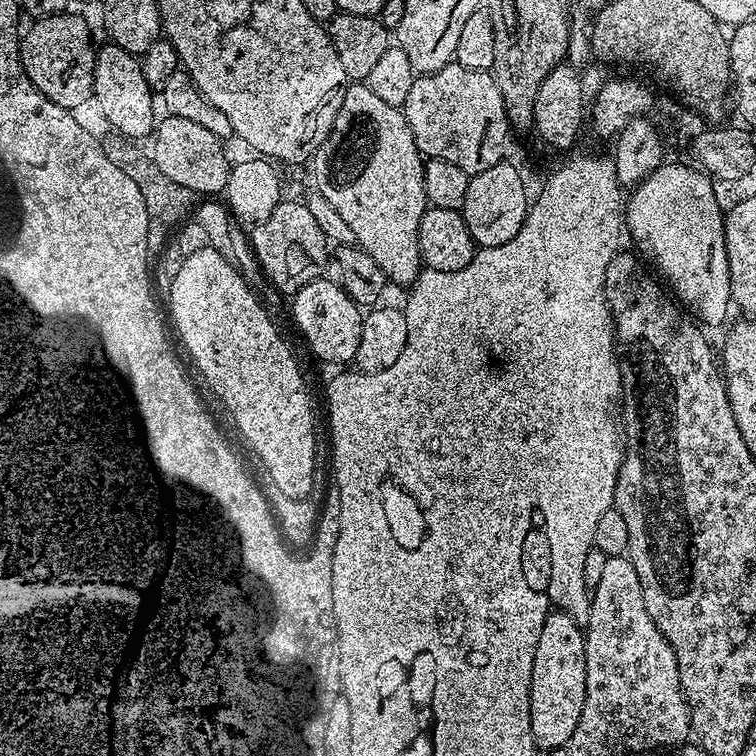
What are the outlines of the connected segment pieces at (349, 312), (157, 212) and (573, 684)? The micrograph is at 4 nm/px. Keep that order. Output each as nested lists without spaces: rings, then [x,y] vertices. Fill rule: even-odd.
[[[317,278],[314,280],[311,280],[310,283],[308,283],[306,286],[302,286],[302,290],[298,290],[292,297],[292,320],[294,323],[296,323],[296,328],[298,331],[301,332],[302,335],[304,335],[304,340],[306,343],[308,343],[308,348],[310,351],[313,352],[314,355],[317,356],[320,360],[325,360],[328,364],[340,364],[336,366],[344,366],[347,364],[344,364],[347,362],[355,361],[356,359],[356,351],[358,350],[358,338],[362,338],[362,322],[364,321],[364,312],[362,311],[361,305],[356,304],[353,302],[350,297],[344,292],[344,289],[340,287],[339,284],[335,284],[334,282],[328,282],[324,280],[323,278]]]
[[[108,134],[108,137],[106,138],[103,137],[102,147],[103,147],[104,153],[110,158],[110,162],[112,164],[119,164],[120,171],[126,173],[129,180],[133,180],[134,183],[136,183],[136,191],[139,194],[139,196],[142,198],[144,202],[144,212],[147,213],[148,215],[148,250],[149,250],[149,253],[152,253],[152,254],[159,253],[161,249],[164,248],[165,244],[169,242],[170,237],[173,235],[173,233],[175,233],[177,229],[180,228],[180,226],[189,219],[190,213],[193,211],[193,208],[194,208],[194,193],[191,192],[190,190],[186,190],[186,186],[178,186],[178,182],[173,182],[171,178],[166,178],[166,174],[162,174],[162,170],[158,170],[158,166],[156,165],[156,163],[152,161],[152,159],[149,158],[147,155],[145,155],[145,153],[143,156],[143,154],[140,153],[138,149],[136,149],[139,147],[137,147],[135,143],[129,142],[127,139],[125,139],[125,137],[119,134]]]
[[[549,611],[546,622],[542,622],[542,634],[538,634],[538,650],[534,650],[534,670],[530,682],[530,730],[537,748],[563,748],[567,745],[574,726],[582,714],[586,702],[586,646],[584,628],[574,622],[566,613]]]

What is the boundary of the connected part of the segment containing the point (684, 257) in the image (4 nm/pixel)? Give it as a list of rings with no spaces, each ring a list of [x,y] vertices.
[[[665,162],[655,168],[642,183],[631,189],[629,196],[632,197],[629,200],[627,197],[626,200],[626,232],[636,239],[641,252],[639,255],[659,273],[662,280],[664,275],[663,283],[671,289],[675,299],[681,305],[688,304],[687,311],[701,325],[709,326],[708,324],[722,323],[728,316],[728,308],[733,307],[730,266],[726,258],[726,238],[724,237],[725,213],[722,208],[720,212],[716,192],[712,189],[713,181],[699,167],[691,167]]]

